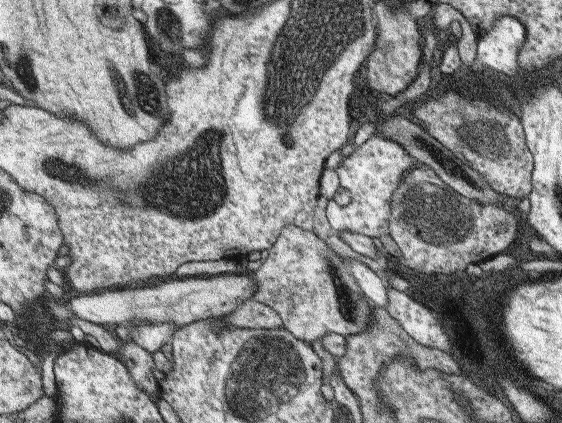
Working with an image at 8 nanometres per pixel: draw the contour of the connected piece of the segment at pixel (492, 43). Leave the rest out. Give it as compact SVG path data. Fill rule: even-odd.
M501 17L497 29L487 37L479 39L479 49L475 58L475 71L493 69L505 75L517 75L517 53L525 41L525 27L513 17Z

